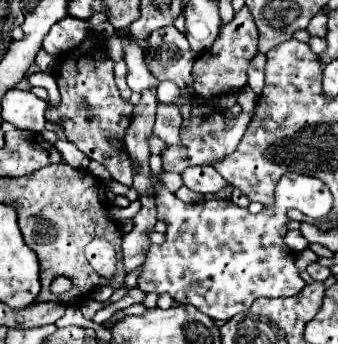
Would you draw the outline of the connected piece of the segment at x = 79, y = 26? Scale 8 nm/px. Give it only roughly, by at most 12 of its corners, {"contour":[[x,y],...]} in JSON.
{"contour":[[64,17],[42,41],[46,53],[62,57],[80,47],[88,21]]}

